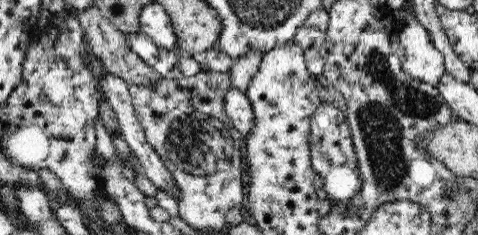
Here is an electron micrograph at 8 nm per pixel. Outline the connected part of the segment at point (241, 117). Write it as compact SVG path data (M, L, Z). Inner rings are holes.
M231 85L231 89L225 94L224 100L224 108L230 122L237 129L242 140L246 139L254 124L254 111L250 99L239 91L239 88Z

